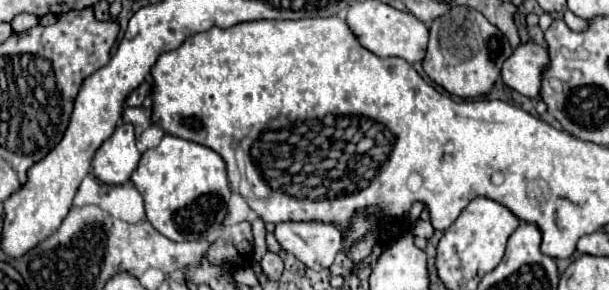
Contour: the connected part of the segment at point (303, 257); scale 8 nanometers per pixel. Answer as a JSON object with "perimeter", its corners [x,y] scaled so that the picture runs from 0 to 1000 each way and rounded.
{"perimeter":[[[456,769],[450,810],[470,872],[479,872],[506,928],[516,934],[542,921],[552,872],[562,859],[562,810],[552,783],[545,783],[545,769]]]}

